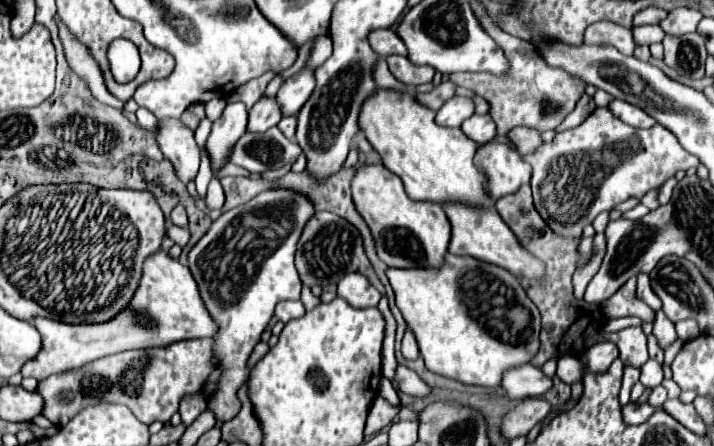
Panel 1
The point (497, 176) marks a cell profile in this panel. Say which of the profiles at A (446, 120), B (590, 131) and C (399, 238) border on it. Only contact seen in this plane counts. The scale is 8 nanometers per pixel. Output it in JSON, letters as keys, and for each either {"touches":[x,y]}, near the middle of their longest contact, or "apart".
{"A":"apart","B":{"touches":[529,167]},"C":"apart"}

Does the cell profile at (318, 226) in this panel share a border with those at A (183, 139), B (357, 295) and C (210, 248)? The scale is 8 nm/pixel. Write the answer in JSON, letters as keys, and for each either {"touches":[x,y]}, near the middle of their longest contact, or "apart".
{"A":"apart","B":{"touches":[364,276]},"C":{"touches":[296,247]}}

